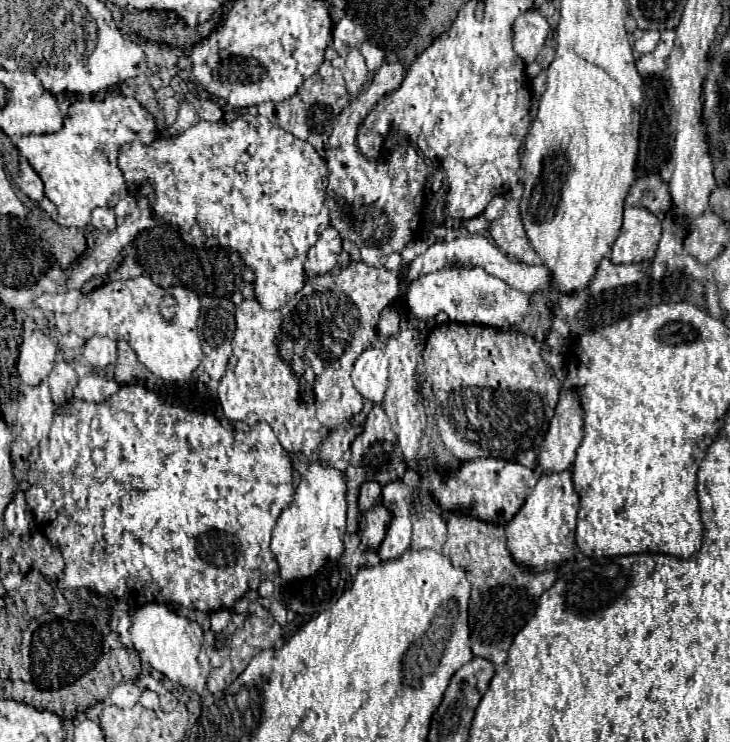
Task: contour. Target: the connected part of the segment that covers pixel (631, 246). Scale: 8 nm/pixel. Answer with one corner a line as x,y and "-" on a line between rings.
626,208
622,230
612,244
614,264
650,262
662,234
662,222
646,208

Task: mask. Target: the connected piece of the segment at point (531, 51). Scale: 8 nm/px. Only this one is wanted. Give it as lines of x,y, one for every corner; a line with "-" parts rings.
536,10
520,14
512,24
514,52
526,64
536,60
536,54
544,46
546,36
548,36
548,24

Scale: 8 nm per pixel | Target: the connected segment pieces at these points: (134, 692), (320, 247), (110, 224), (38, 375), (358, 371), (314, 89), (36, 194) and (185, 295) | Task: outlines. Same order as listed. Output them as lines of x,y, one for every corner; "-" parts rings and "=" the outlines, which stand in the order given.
130,680
130,682
118,684
118,686
112,690
110,700
112,700
112,704
116,704
116,706
120,706
120,708
132,708
132,706
138,702
140,694
142,694
142,690
138,688
138,684
=
328,226
318,242
308,250
308,258
306,258
306,272
308,276
320,276
330,272
336,266
336,256
342,250
342,238
338,234
338,230
334,226
=
94,208
90,224
100,232
112,232
116,228
116,216
110,208
=
40,332
26,336
18,356
18,376
24,386
36,386
54,368
56,346
=
368,348
354,364
352,382
364,400
380,404
388,388
388,356
382,348
=
324,62
314,76
304,80
304,84
296,96
292,96
284,102
278,102
274,106
274,112
276,112
276,122
286,132
290,132
292,136
296,136
300,140
310,142
314,148
326,148
328,136
332,132
332,124
334,124
336,116
348,104
350,104
350,94
346,92
342,72
338,68
334,68
330,62
=
22,158
20,162
20,184
18,188
32,200
40,200
44,196
44,184
40,180
40,176
34,172
34,168
=
148,275
132,280
114,280
98,286
80,300
80,306
70,314
70,330
82,338
94,332
112,340
126,340
136,352
138,362
164,382
183,385
191,379
204,357
199,332
196,332
200,300
190,290
180,286
160,288

